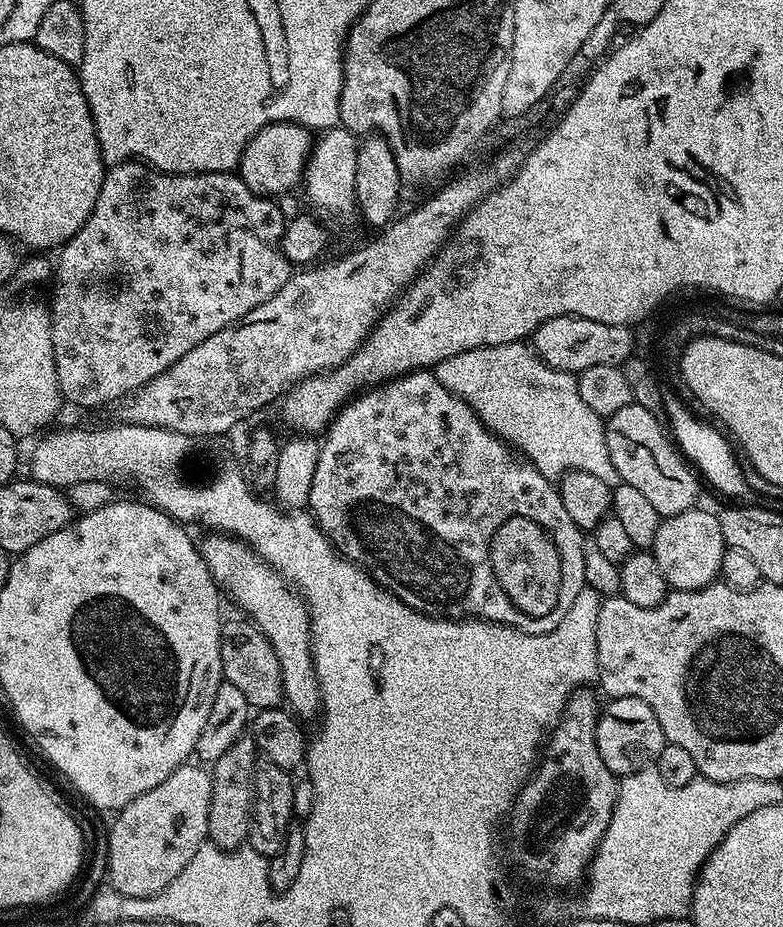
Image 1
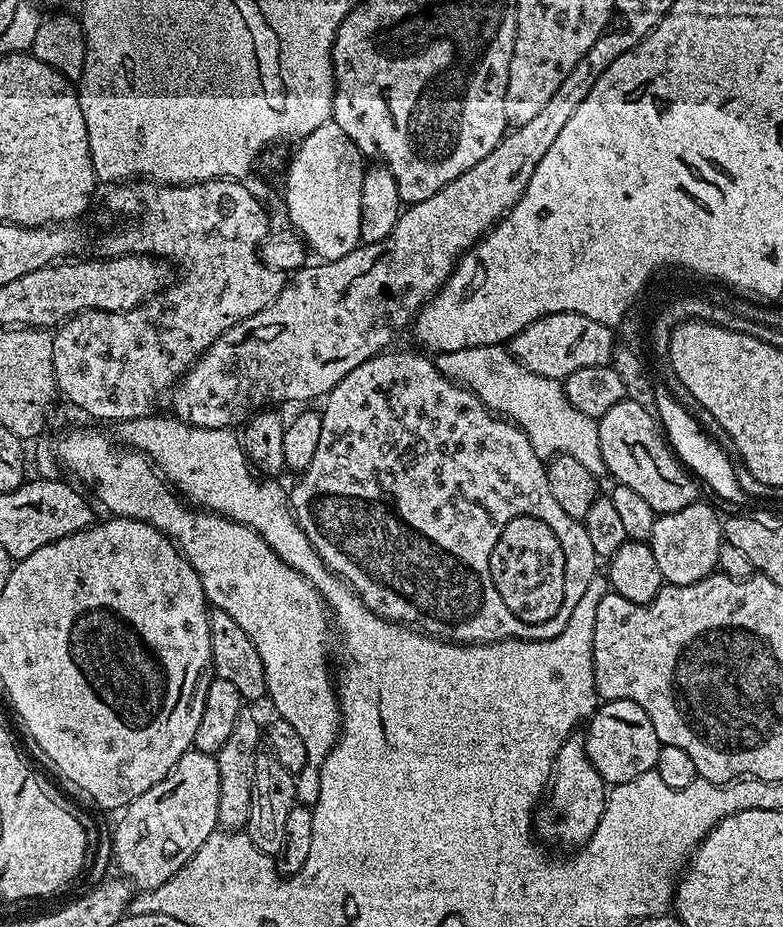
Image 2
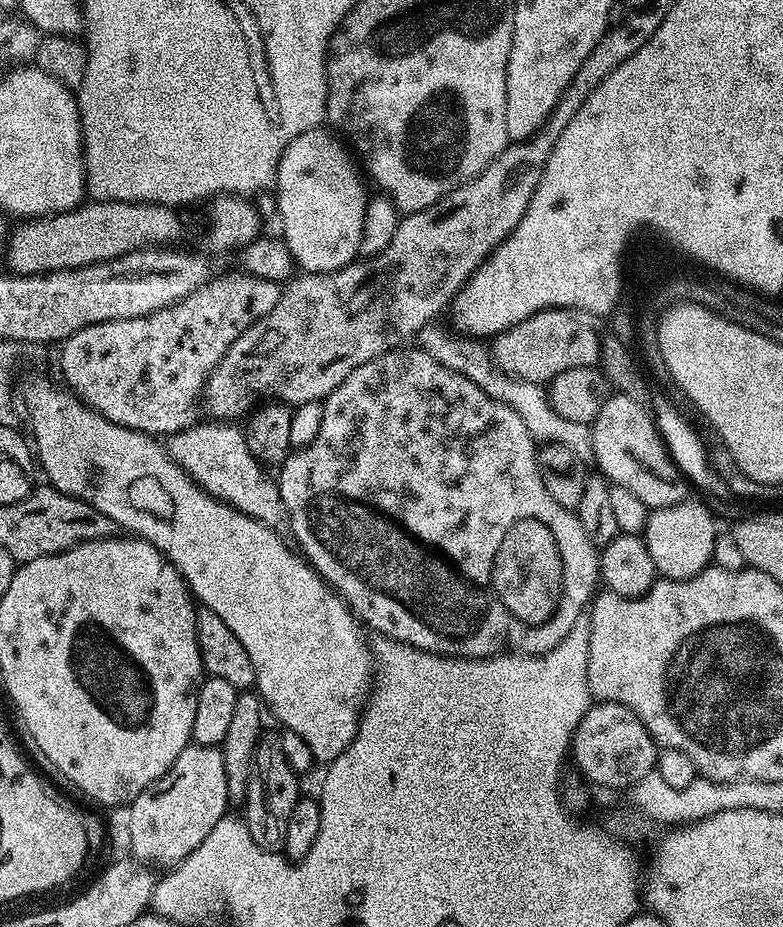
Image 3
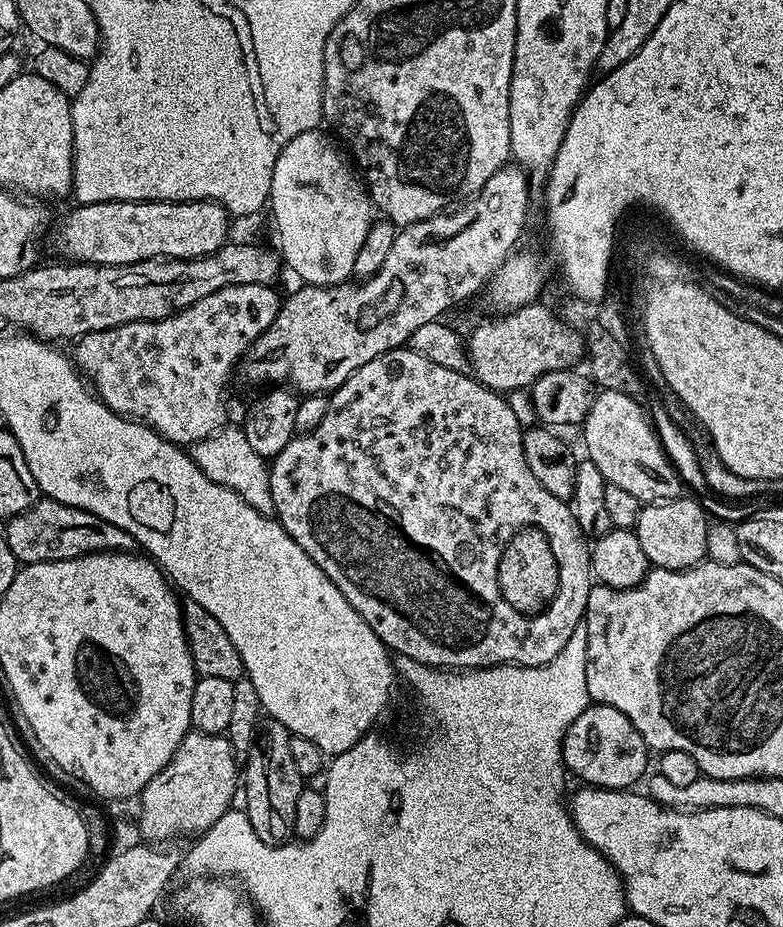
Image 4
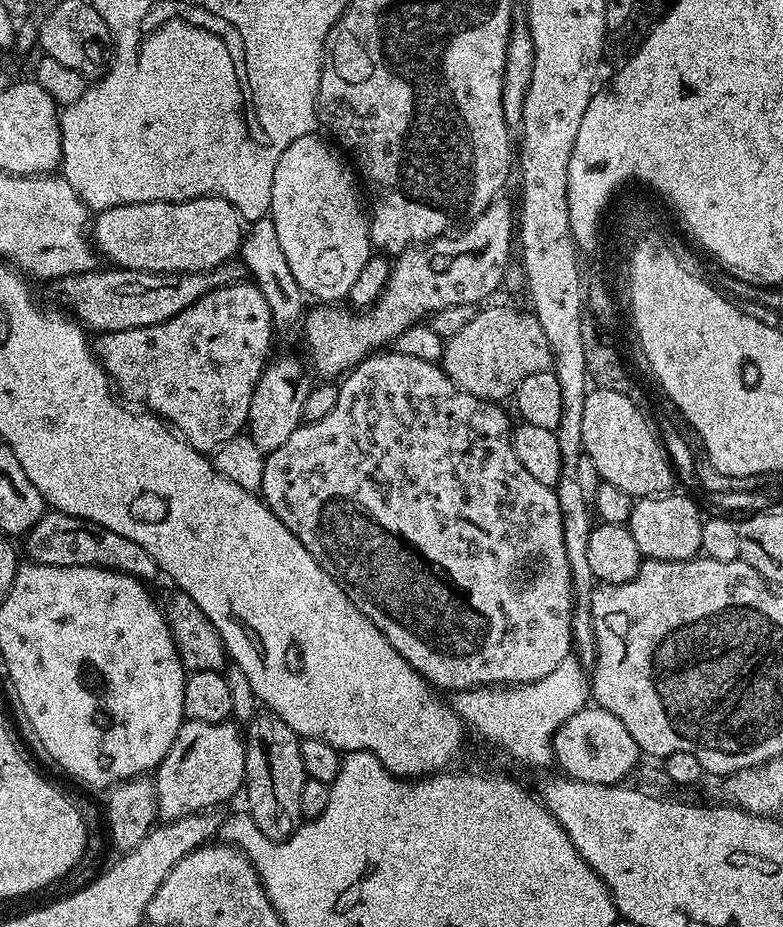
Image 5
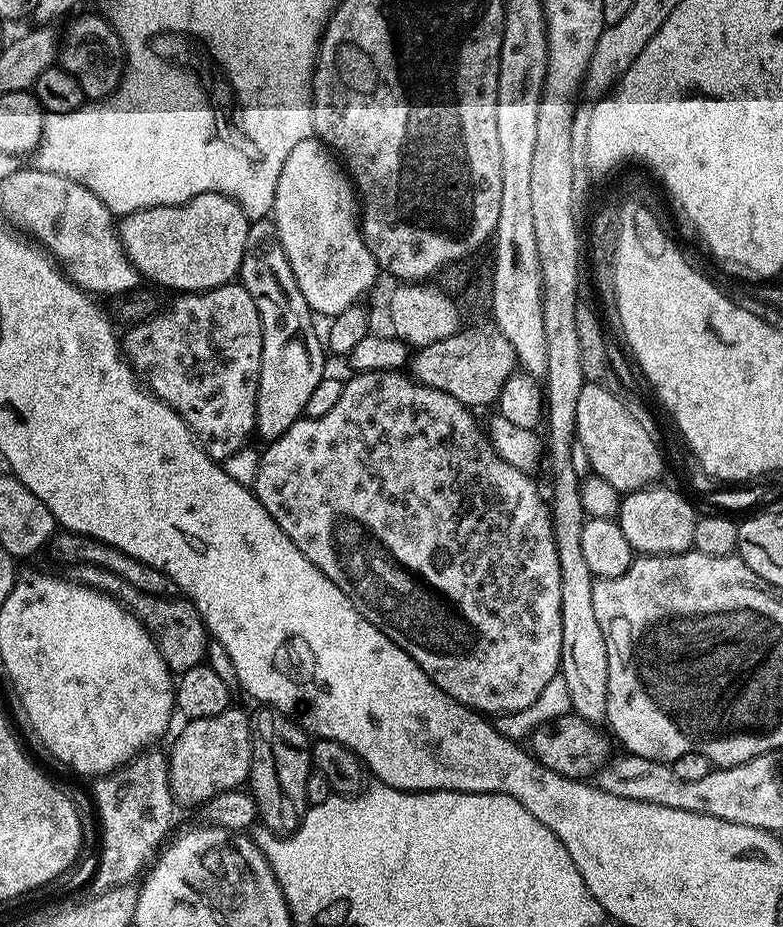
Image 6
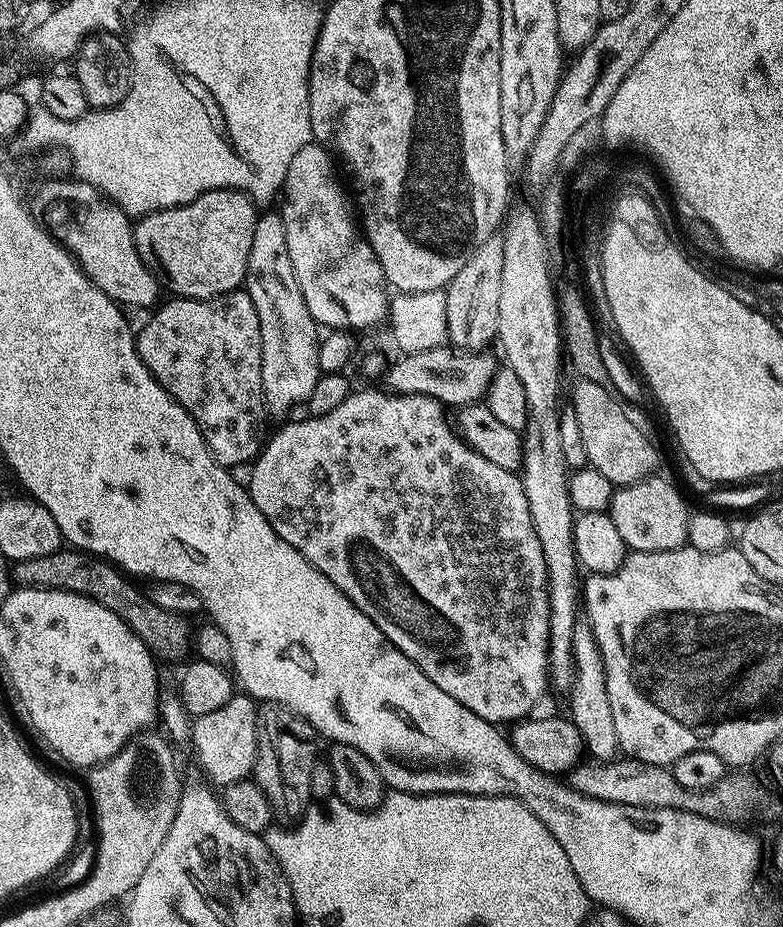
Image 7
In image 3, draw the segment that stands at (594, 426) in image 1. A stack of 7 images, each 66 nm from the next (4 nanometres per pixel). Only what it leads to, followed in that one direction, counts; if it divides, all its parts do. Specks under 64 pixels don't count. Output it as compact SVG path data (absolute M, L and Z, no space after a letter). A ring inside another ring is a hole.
M436 322L427 324L414 337L415 343L423 352L430 354L430 358L434 358L434 362L442 362L442 366L446 366L450 370L470 378L470 382L482 386L482 390L486 390L486 394L490 394L490 398L518 410L518 414L522 414L522 422L526 422L526 430L530 430L533 440L570 446L570 450L574 450L574 454L585 458L591 457L592 434L589 425L570 422L559 416L552 409L548 393L541 385L516 380L512 376L507 376L505 372L501 372L493 364L489 349L485 345L483 348L480 345L483 343L479 339L465 336L448 326L439 328L438 325L439 323Z

